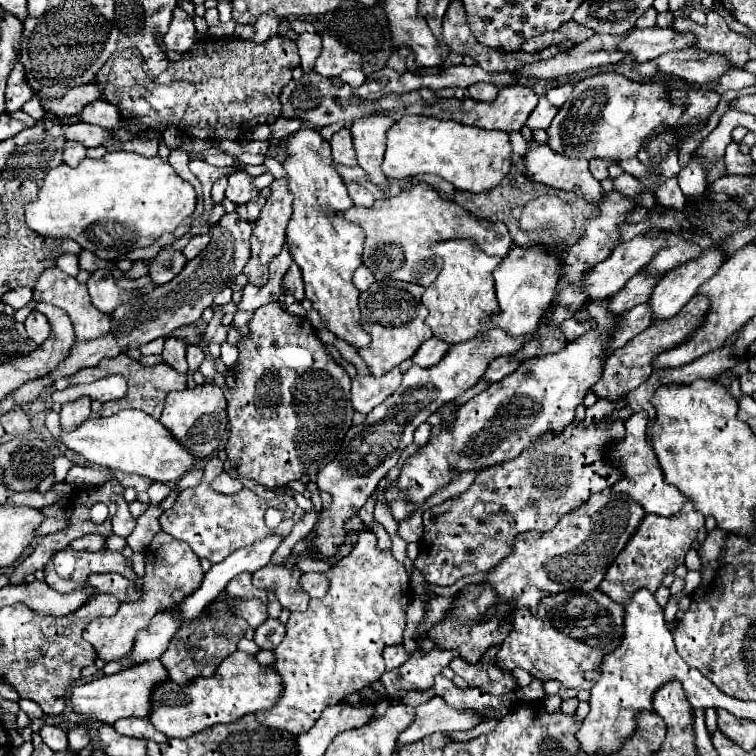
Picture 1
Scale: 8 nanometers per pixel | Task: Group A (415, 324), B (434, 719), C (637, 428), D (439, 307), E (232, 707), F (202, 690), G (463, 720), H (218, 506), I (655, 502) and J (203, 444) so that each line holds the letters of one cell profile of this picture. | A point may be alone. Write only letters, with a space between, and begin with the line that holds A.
A
B G
C I
D
E F
H
J

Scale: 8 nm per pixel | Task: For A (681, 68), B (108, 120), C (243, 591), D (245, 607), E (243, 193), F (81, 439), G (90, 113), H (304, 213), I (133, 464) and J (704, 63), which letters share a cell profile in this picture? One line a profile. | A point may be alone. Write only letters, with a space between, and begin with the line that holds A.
A J
B G
C
D
E
F I
H

